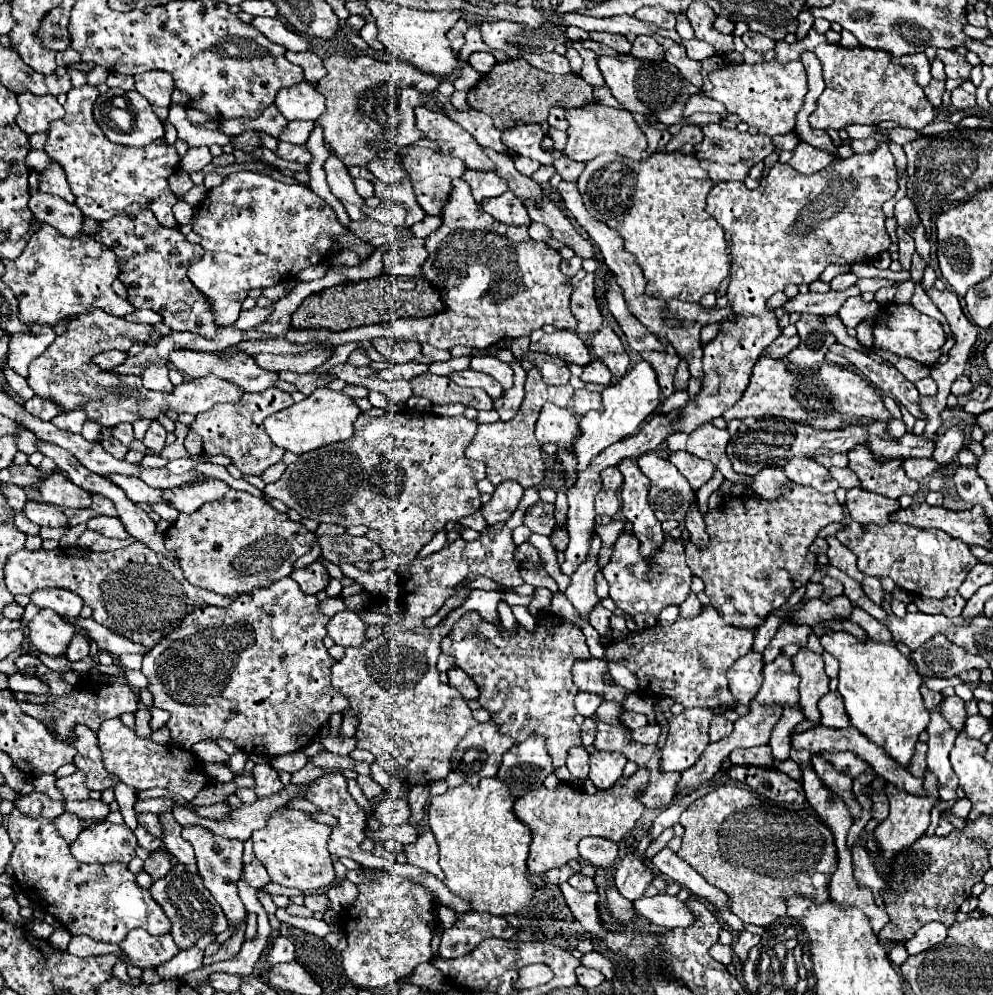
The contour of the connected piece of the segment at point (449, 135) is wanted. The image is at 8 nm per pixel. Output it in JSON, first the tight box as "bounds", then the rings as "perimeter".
{"bounds":[416,107,494,171],"perimeter":[[[418,107],[416,111],[416,125],[418,129],[432,141],[436,141],[444,155],[458,157],[466,163],[466,169],[478,169],[478,171],[492,171],[494,165],[488,159],[488,155],[482,151],[468,133],[454,121],[450,121],[442,113],[432,113],[428,107]]]}

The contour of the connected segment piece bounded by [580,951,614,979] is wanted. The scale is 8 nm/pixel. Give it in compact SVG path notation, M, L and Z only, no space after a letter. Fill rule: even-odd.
M596 951L586 953L580 961L582 961L582 965L586 965L586 967L598 969L606 979L612 979L612 977L614 977L614 965L612 965L606 957L602 957L600 953L596 953Z

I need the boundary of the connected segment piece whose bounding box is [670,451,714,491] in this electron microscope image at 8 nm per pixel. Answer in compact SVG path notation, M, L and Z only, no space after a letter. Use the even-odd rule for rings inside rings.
M678 451L670 459L680 469L680 473L684 473L688 477L688 483L692 485L694 491L698 491L700 485L710 481L710 477L714 473L714 465L710 461L698 459L698 457L694 457L694 455L686 453L686 451Z

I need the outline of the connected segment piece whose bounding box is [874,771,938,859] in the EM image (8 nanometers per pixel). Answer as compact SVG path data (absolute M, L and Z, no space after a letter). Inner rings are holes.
M926 771L924 775L924 793L922 795L912 795L912 793L904 793L900 789L896 789L892 783L886 785L886 797L890 801L890 813L884 821L880 821L874 829L874 835L878 839L878 843L882 845L882 853L886 859L894 857L898 851L902 851L904 847L912 845L918 837L922 837L930 825L930 811L938 801L938 781L936 775L932 771Z

